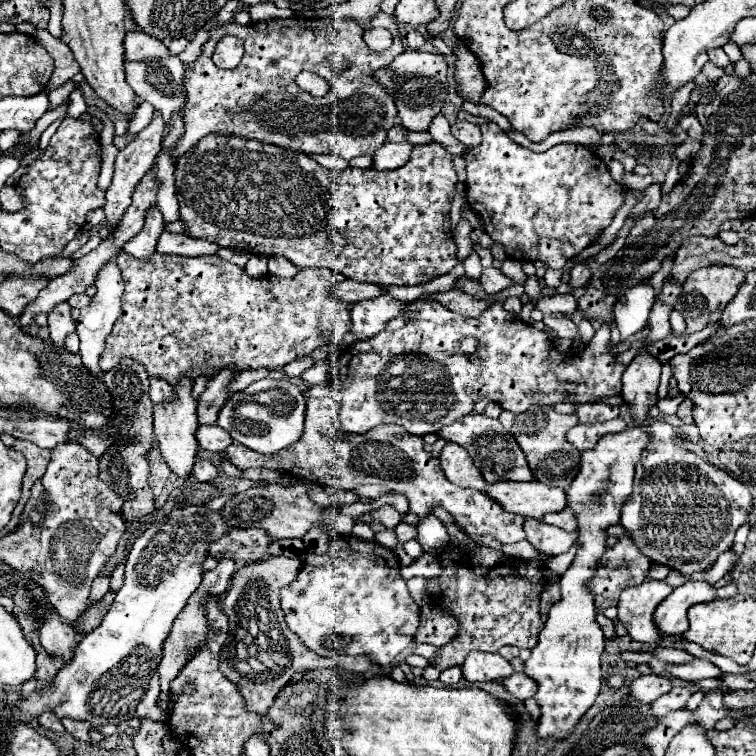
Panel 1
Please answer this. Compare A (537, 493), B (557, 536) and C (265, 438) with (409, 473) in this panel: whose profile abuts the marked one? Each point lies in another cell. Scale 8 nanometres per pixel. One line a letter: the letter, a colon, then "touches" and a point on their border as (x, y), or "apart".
A: touches (503, 506)
B: touches (523, 529)
C: touches (282, 447)

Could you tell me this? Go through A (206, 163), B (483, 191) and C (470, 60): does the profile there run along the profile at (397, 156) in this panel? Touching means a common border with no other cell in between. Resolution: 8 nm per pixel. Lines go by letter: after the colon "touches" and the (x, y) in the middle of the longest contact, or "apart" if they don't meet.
A: touches (396, 167)
B: apart
C: apart

